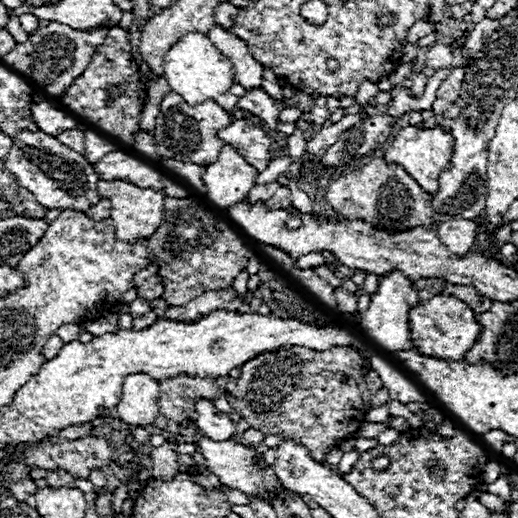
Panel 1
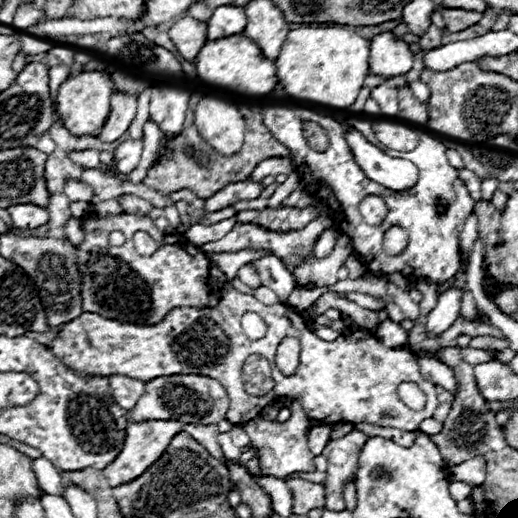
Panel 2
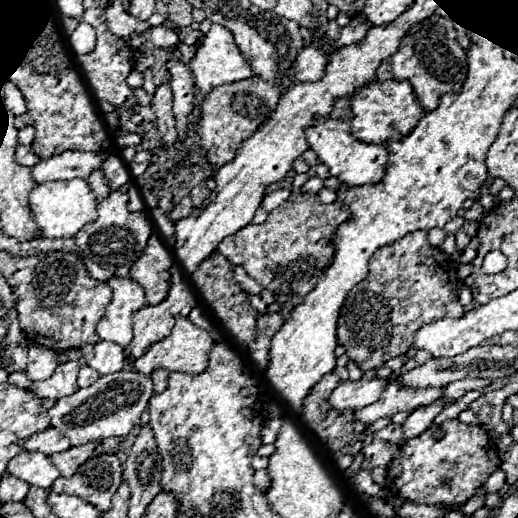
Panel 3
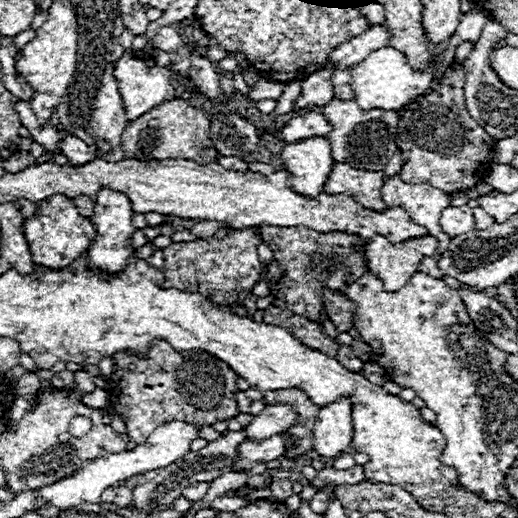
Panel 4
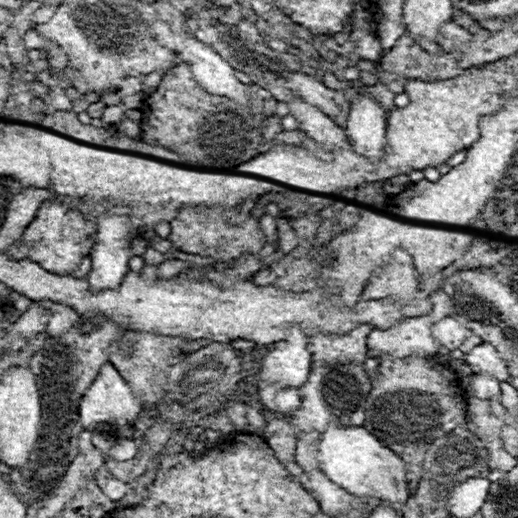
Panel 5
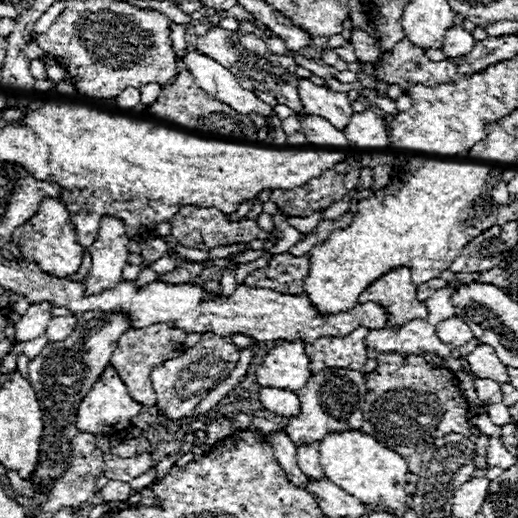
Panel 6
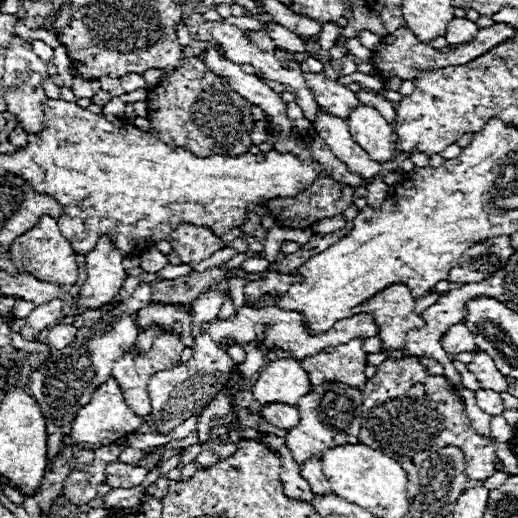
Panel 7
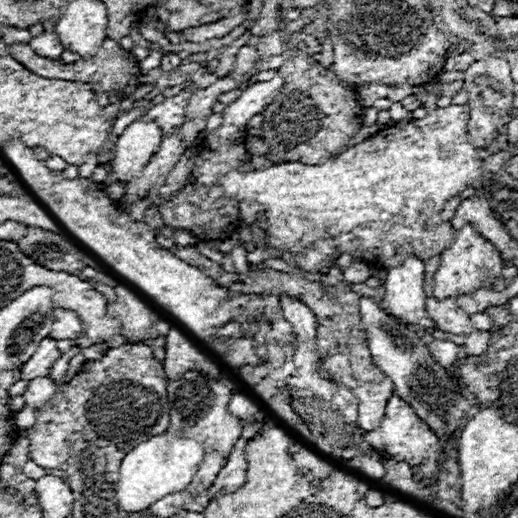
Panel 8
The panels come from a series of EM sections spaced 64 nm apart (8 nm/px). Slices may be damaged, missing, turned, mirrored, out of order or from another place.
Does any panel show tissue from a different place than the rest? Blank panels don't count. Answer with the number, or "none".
2

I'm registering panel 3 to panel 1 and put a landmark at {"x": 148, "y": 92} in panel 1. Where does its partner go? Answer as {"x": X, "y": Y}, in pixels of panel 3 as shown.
{"x": 65, "y": 258}

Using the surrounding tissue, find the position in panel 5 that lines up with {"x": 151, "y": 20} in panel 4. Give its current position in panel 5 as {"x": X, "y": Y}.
{"x": 103, "y": 463}

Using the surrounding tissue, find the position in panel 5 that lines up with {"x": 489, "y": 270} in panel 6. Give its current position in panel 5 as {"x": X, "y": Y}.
{"x": 491, "y": 267}

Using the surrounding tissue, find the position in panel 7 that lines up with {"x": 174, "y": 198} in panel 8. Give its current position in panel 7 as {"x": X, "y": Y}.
{"x": 335, "y": 188}

